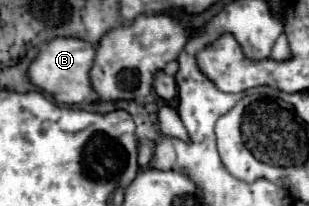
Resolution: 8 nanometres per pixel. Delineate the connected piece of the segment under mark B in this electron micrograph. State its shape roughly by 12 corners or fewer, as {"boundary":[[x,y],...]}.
{"boundary":[[52,39],[28,79],[58,105],[90,101],[94,45]]}

